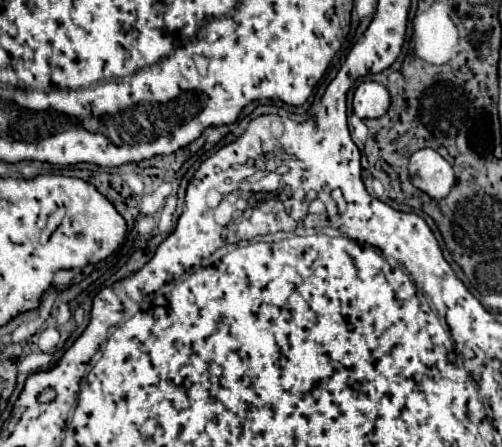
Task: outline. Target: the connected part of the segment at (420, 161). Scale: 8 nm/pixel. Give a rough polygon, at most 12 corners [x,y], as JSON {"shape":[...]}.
{"shape":[[433,149],[409,157],[411,183],[449,195],[453,167]]}

